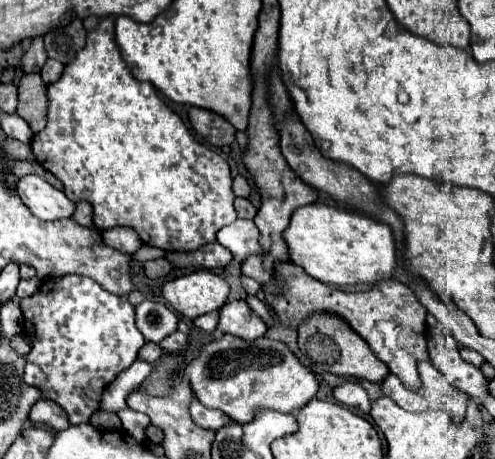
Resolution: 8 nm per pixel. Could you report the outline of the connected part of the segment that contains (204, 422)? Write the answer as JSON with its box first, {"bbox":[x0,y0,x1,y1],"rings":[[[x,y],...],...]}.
{"bbox":[190,399,230,431],"rings":[[[192,399],[190,413],[192,413],[192,419],[196,421],[196,425],[200,425],[200,427],[204,427],[204,429],[218,431],[220,427],[224,427],[224,425],[230,423],[230,419],[228,419],[222,411],[208,409],[208,407],[204,407],[198,399]]]}

